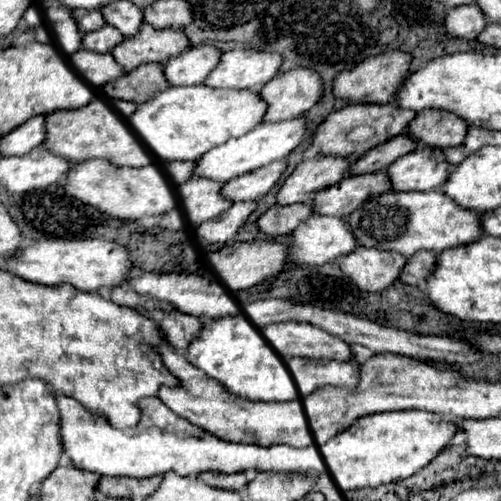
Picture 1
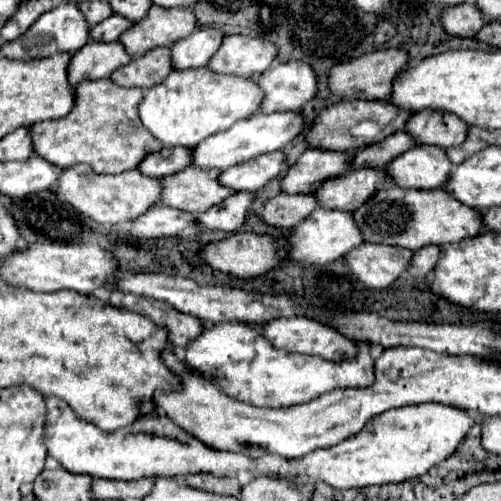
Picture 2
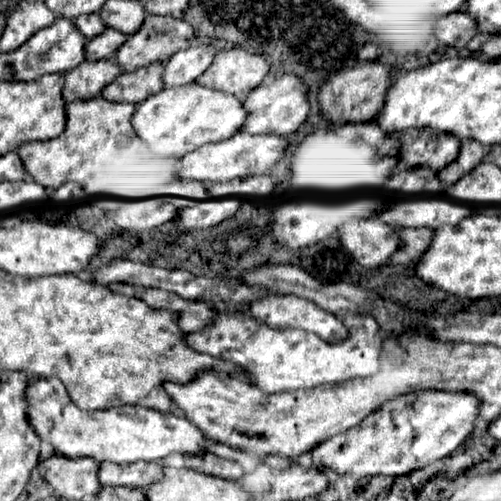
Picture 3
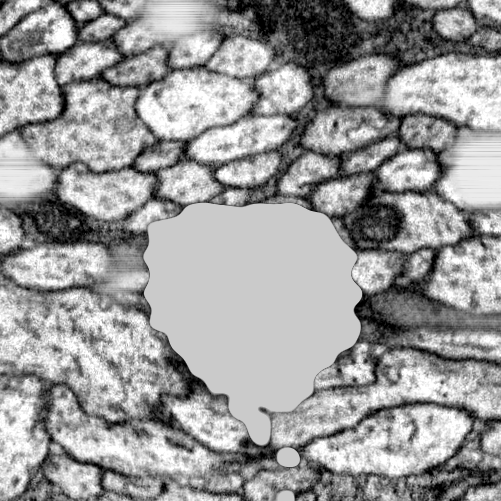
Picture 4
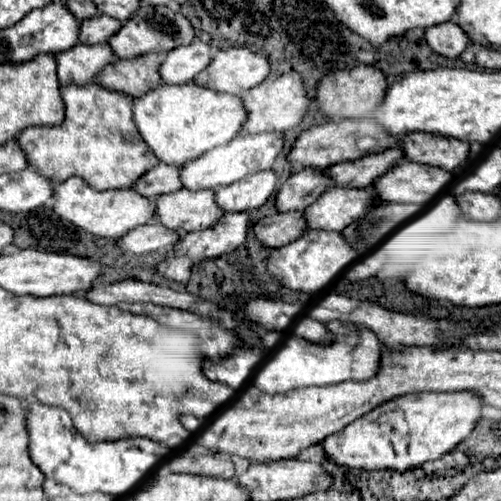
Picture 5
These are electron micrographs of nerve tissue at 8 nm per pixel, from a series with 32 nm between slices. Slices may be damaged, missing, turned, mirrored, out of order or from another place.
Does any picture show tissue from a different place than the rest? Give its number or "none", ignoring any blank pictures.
none

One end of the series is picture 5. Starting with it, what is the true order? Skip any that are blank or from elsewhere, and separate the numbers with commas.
5, 3, 4, 2, 1

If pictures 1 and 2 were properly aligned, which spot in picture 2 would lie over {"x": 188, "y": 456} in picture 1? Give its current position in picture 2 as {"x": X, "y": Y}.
{"x": 177, "y": 460}

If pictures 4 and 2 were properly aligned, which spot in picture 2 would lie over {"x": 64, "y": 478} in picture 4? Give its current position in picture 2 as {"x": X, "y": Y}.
{"x": 58, "y": 493}

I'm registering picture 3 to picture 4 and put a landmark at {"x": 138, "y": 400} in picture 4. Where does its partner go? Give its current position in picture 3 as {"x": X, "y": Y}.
{"x": 133, "y": 386}

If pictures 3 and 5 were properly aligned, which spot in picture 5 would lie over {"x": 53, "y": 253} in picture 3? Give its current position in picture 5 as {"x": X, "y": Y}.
{"x": 59, "y": 277}

